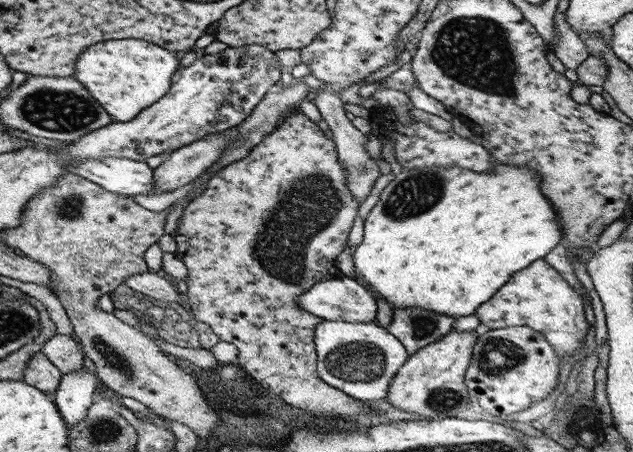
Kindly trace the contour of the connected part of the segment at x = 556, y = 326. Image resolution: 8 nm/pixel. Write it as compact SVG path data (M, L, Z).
M544 258L536 259L526 269L512 274L510 281L488 301L480 303L474 313L480 316L480 323L492 330L524 325L544 334L560 360L582 349L589 329L583 298Z

